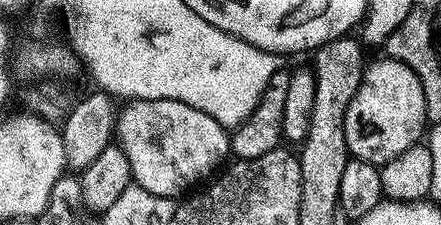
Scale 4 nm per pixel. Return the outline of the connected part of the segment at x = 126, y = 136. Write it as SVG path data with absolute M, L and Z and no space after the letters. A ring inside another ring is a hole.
M137 98L124 106L127 107L118 111L113 138L129 162L138 189L175 200L202 183L210 170L218 171L224 165L223 157L228 157L231 139L225 127L205 112L189 108L189 104L181 104L181 100Z

